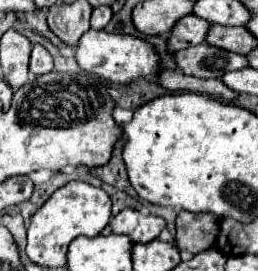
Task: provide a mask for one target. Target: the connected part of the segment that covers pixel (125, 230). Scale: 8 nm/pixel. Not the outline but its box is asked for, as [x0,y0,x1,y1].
[101,209,165,243]

